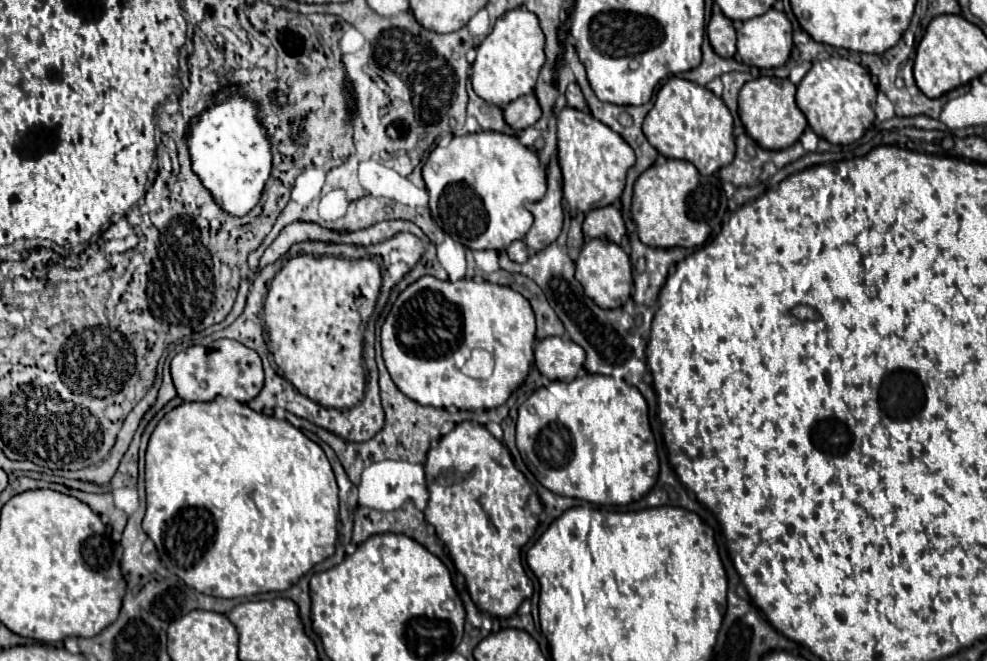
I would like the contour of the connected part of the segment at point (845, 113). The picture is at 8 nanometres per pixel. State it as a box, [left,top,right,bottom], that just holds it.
[797,57,877,145]

